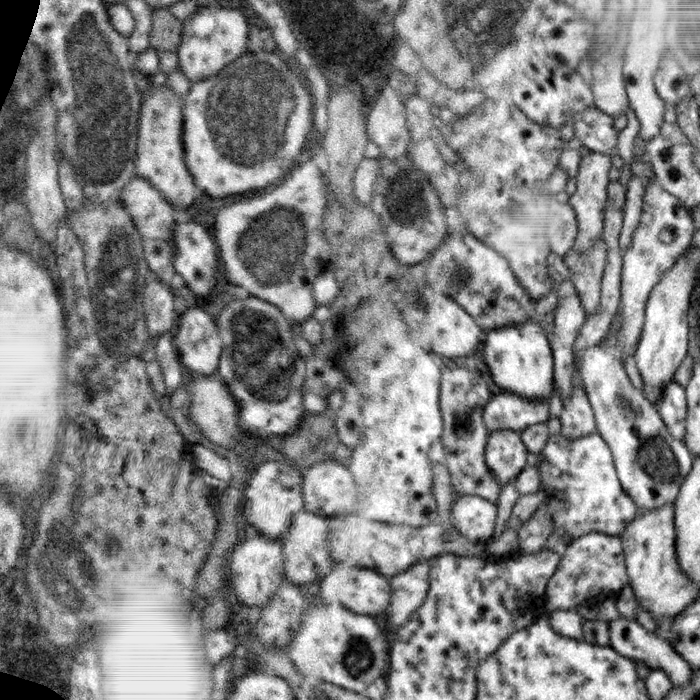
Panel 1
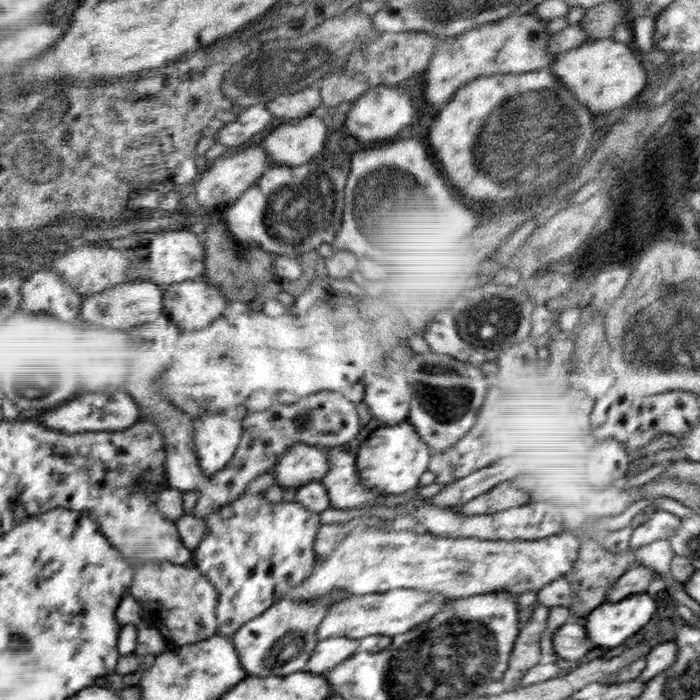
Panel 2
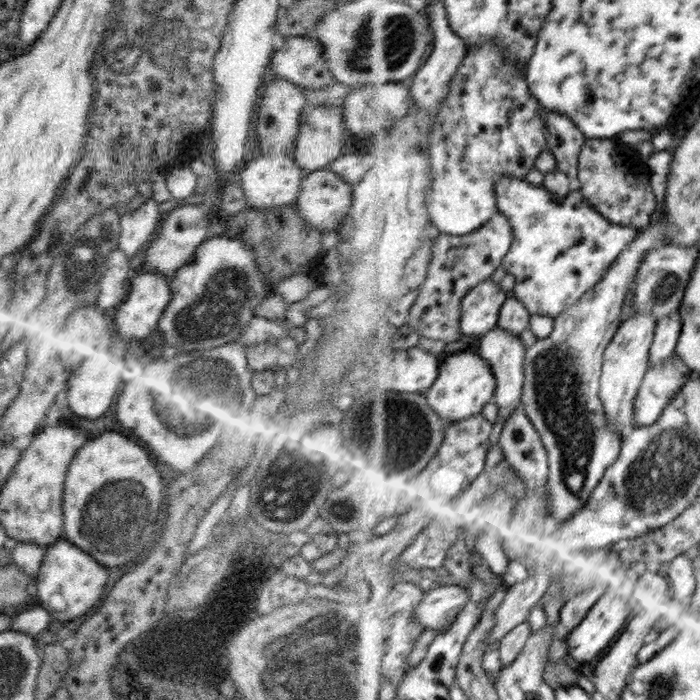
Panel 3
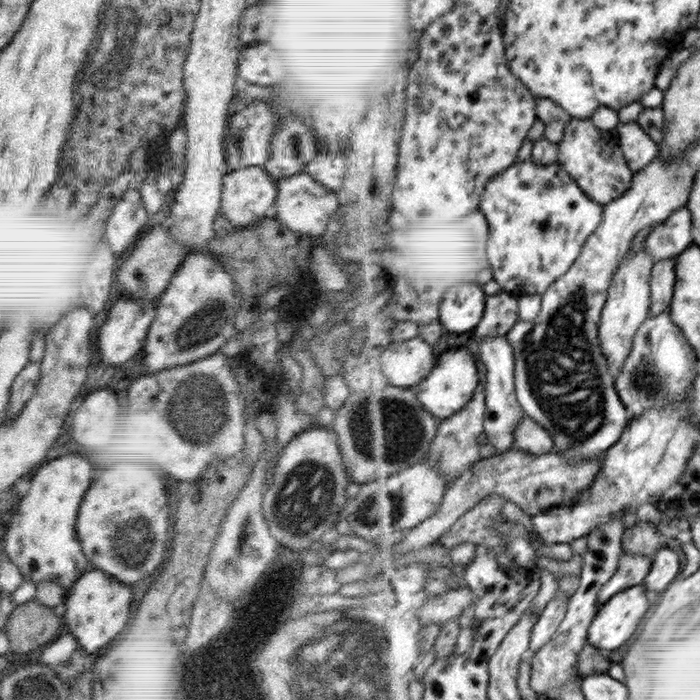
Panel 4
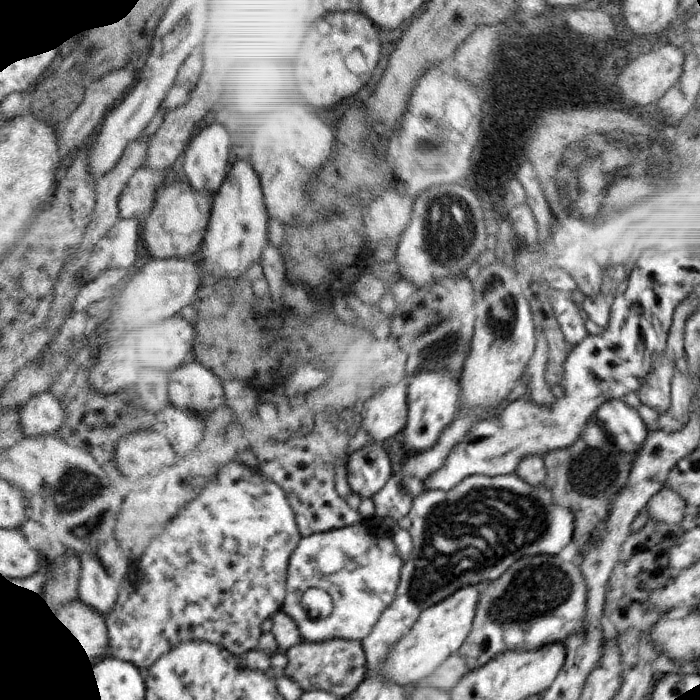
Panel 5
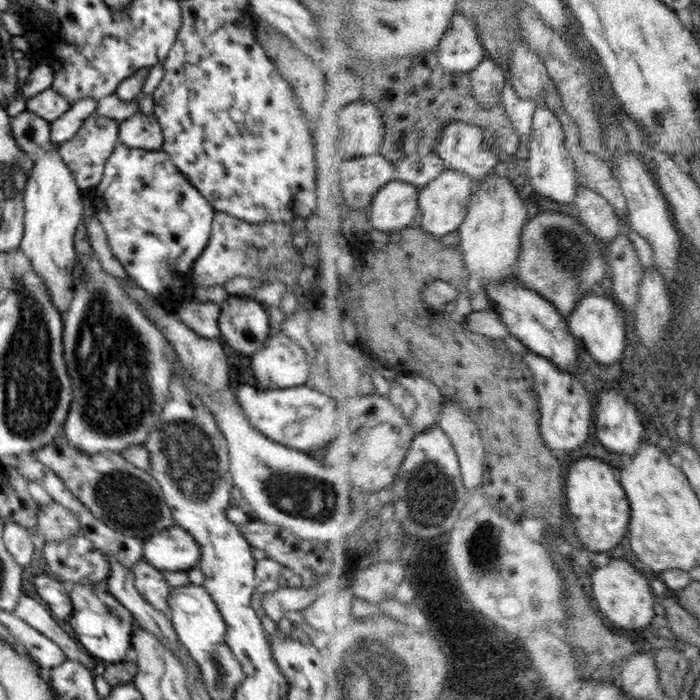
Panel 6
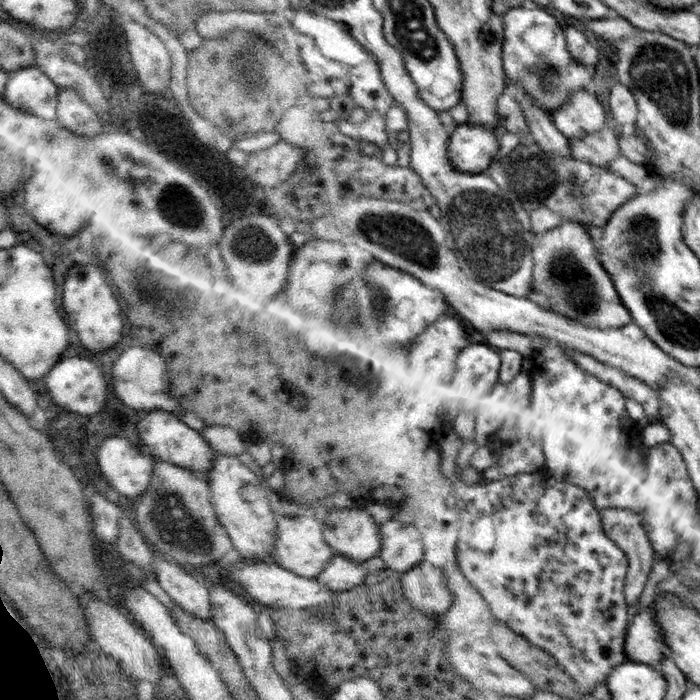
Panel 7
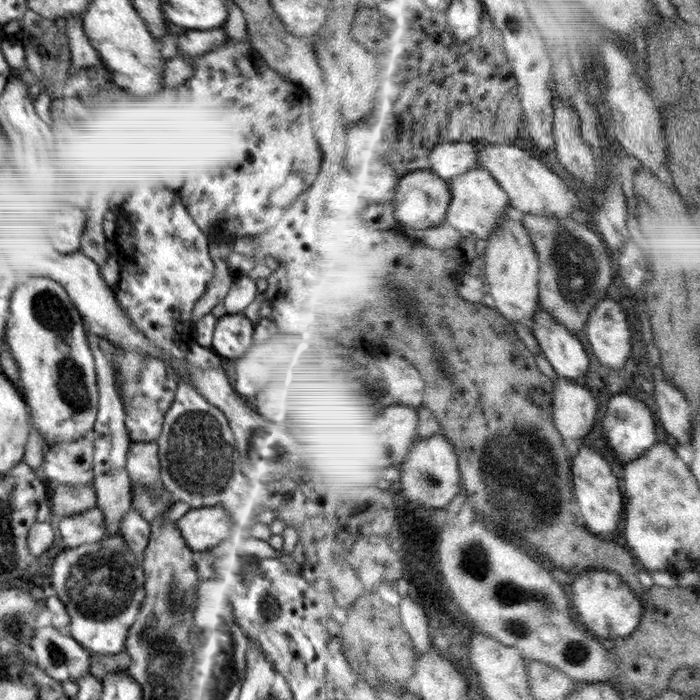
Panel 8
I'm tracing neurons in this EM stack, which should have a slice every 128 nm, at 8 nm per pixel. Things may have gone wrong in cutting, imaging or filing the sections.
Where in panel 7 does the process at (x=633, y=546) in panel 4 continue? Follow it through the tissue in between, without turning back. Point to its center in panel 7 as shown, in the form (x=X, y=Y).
(x=600, y=148)

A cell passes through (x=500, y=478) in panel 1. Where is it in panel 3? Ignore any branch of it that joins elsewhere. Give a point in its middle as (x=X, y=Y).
(x=479, y=309)

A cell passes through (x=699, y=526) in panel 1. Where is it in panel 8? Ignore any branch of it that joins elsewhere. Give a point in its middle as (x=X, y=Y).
(x=0, y=417)

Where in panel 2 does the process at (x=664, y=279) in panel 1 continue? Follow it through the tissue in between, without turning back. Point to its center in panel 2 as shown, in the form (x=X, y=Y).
(x=400, y=610)

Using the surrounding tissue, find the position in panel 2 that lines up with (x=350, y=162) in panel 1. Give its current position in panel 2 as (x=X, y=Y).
(x=498, y=269)

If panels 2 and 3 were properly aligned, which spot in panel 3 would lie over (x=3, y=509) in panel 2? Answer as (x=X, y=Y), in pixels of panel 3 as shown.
(x=532, y=4)

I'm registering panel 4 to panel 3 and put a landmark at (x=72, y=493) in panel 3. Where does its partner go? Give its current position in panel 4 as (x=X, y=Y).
(x=92, y=519)

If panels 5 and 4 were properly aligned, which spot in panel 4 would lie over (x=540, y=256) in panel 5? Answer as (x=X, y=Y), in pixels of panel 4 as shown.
(x=378, y=570)

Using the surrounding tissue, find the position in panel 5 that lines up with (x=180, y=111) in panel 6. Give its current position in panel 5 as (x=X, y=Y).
(x=235, y=609)

